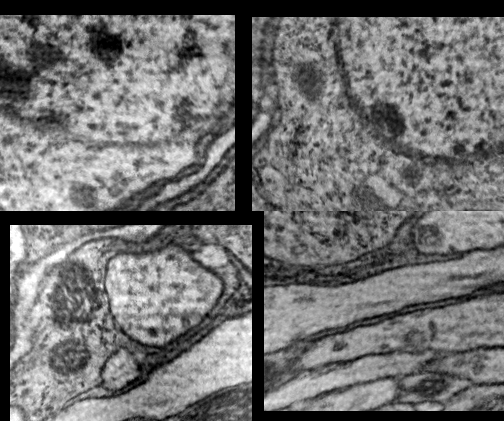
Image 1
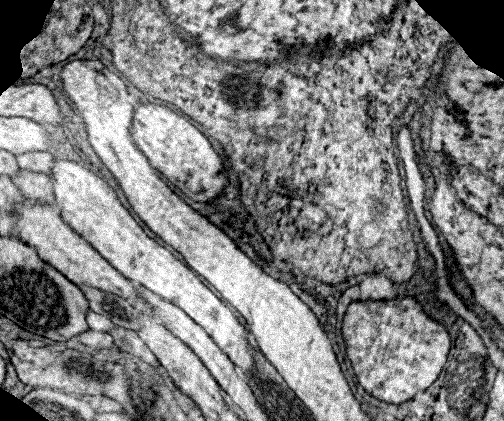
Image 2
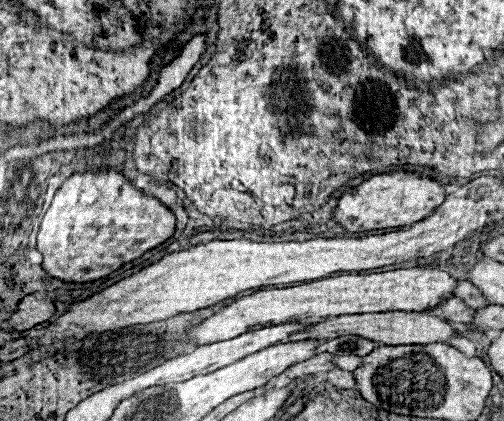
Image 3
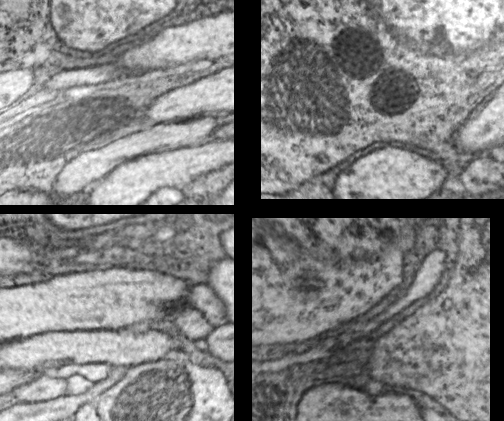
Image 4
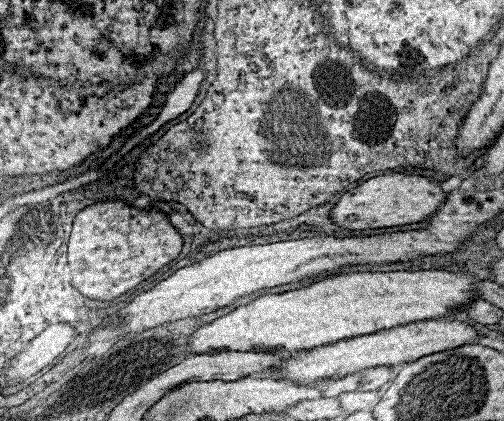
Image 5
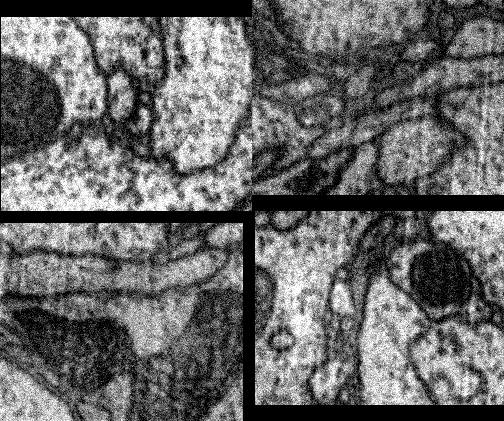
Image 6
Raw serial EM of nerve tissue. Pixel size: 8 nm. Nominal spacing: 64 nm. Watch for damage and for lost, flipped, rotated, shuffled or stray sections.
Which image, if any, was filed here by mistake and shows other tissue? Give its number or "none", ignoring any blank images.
6

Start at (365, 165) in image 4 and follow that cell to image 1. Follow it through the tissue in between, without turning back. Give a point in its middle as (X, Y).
(475, 220)

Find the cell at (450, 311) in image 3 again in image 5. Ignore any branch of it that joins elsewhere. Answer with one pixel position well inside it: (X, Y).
(488, 314)

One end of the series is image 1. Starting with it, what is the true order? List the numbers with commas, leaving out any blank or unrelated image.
1, 2, 3, 5, 4

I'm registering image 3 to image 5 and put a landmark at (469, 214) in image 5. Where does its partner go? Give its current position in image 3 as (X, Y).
(455, 217)

